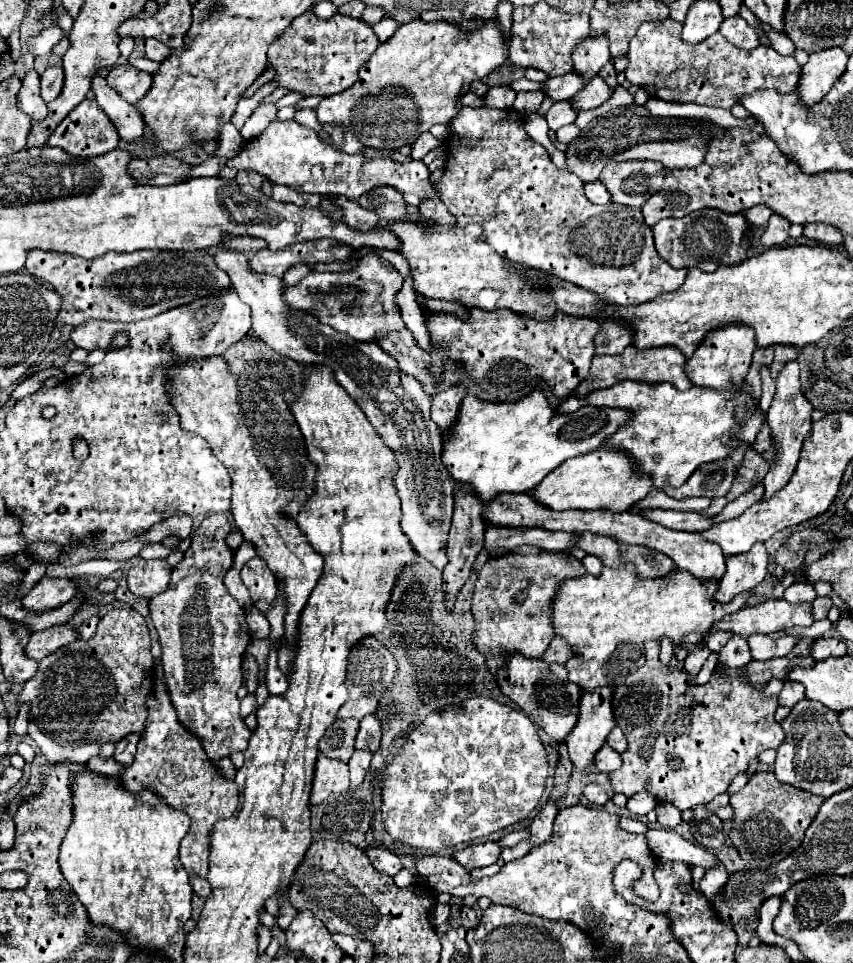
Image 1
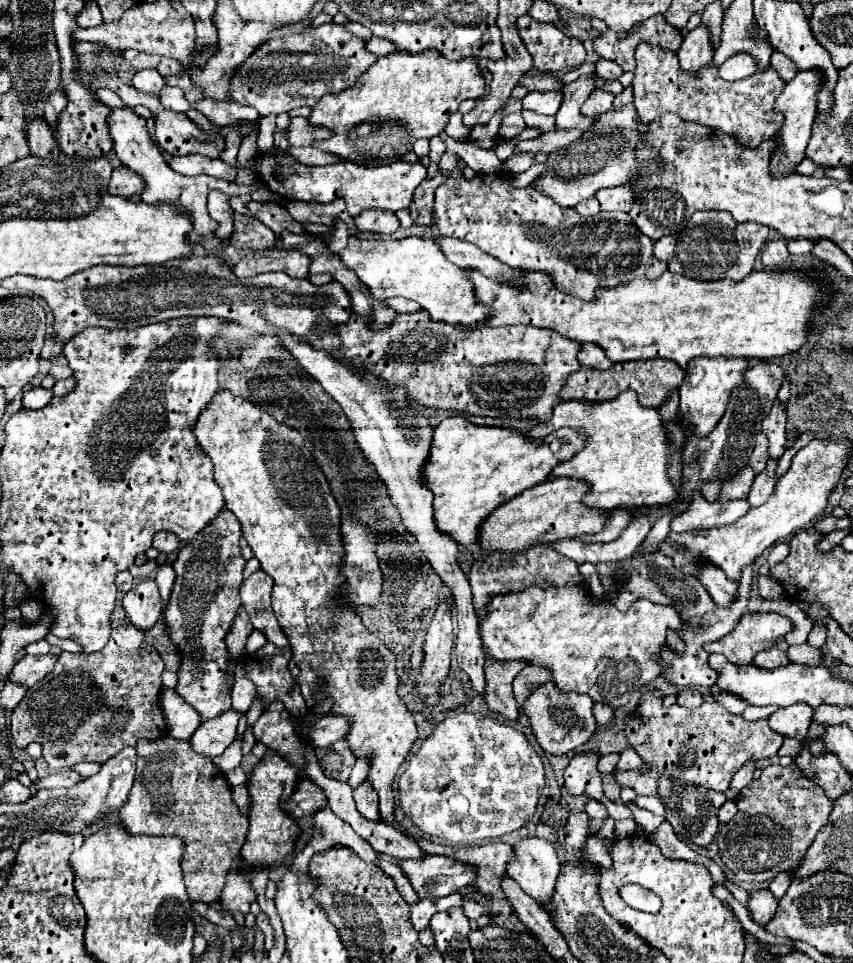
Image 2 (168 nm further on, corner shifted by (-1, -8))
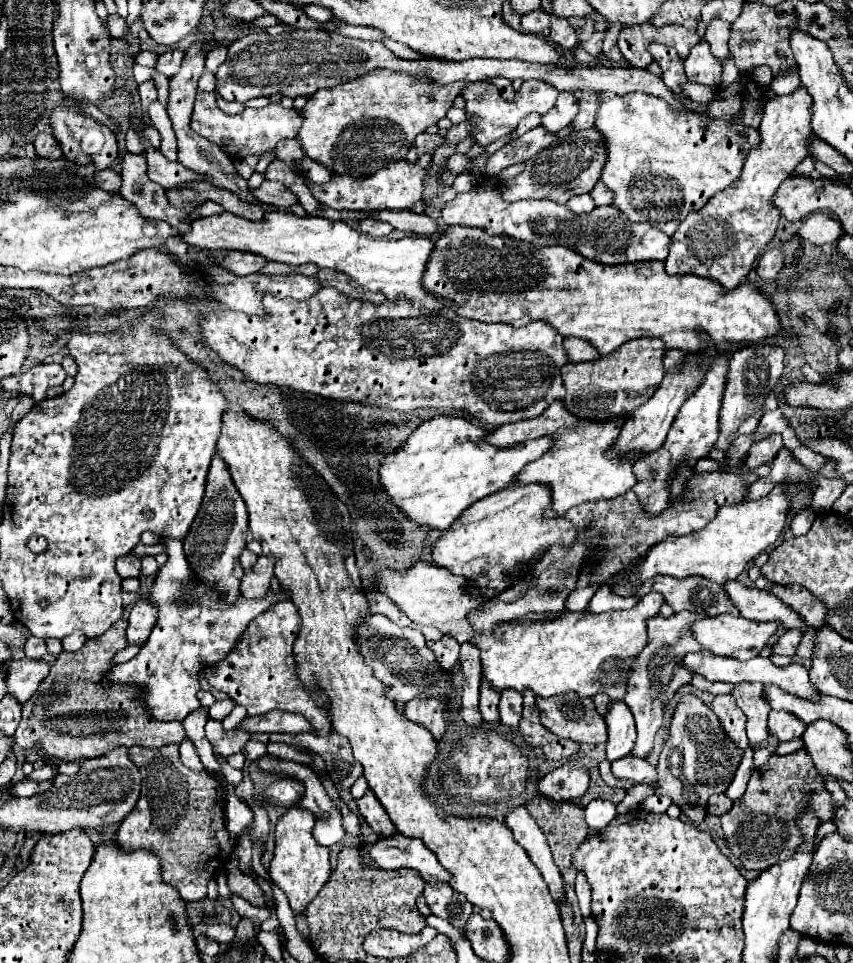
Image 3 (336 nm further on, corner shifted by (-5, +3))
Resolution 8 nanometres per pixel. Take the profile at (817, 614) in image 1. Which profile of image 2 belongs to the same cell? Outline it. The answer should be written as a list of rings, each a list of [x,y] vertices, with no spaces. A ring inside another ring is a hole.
[[[814,624],[810,636],[808,636],[808,644],[810,646],[816,646],[816,648],[822,648],[826,644],[826,626],[824,624]]]

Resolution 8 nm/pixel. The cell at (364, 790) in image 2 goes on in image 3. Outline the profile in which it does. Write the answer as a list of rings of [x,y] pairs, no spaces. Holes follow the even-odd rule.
[[[370,791],[358,799],[358,811],[378,837],[392,837],[396,833],[396,827],[388,821],[388,813],[384,813],[384,807],[372,797]]]

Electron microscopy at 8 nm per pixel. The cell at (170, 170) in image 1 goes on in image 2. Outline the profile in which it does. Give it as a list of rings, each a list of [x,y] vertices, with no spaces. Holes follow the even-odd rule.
[[[120,164],[112,172],[110,192],[114,192],[114,196],[134,196],[134,194],[142,194],[144,188],[146,188],[146,184],[144,184],[142,176],[136,174],[134,170],[130,170],[126,164]]]

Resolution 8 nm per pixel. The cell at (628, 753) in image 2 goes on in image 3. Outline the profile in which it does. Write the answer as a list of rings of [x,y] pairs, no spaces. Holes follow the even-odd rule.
[[[624,757],[612,763],[612,775],[616,779],[624,779],[624,781],[632,781],[632,783],[646,783],[650,787],[658,787],[654,785],[658,781],[656,777],[656,769],[646,763],[646,761],[638,761],[638,757]]]

